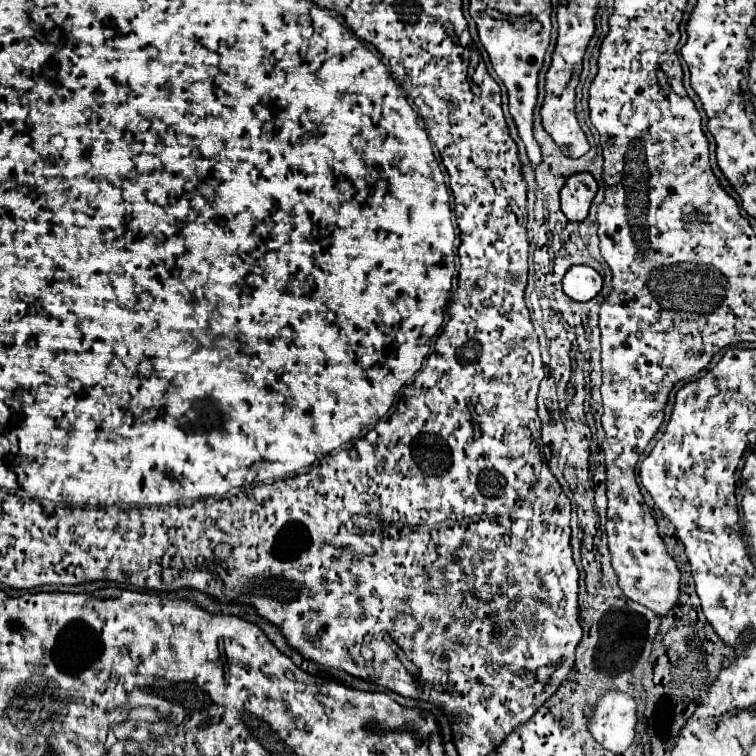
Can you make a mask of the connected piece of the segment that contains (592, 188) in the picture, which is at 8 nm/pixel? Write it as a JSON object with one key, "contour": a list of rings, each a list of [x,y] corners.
{"contour":[[[589,172],[573,174],[561,188],[563,214],[573,222],[583,222],[589,214],[595,194],[597,194],[597,182]]]}

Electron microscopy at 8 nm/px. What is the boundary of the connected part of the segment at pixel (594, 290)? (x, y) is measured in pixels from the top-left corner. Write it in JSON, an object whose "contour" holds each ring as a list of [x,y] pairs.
{"contour":[[[573,266],[563,278],[563,292],[577,302],[593,300],[603,288],[601,274],[591,266]]]}

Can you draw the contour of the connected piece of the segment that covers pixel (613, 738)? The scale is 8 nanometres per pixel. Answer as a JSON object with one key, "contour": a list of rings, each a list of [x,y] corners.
{"contour":[[[609,692],[597,702],[589,730],[603,748],[615,754],[623,754],[635,742],[635,726],[635,700],[623,692]]]}

